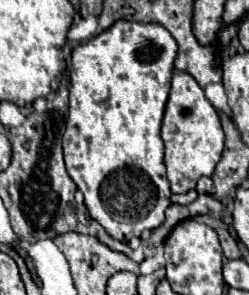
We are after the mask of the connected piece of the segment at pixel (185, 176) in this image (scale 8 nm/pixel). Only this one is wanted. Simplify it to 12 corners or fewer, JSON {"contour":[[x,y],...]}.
{"contour":[[174,72],[160,134],[174,194],[212,176],[224,132],[204,90]]}

